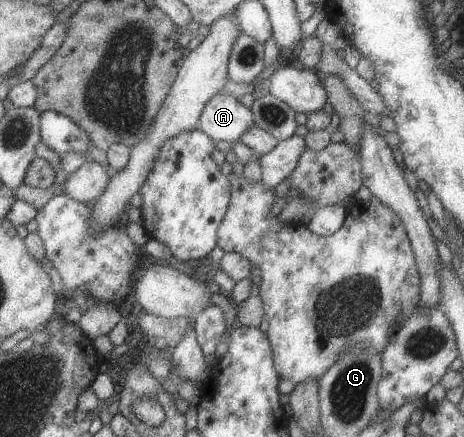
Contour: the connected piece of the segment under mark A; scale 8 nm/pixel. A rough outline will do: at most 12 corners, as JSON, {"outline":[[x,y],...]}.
{"outline":[[222,91],[205,102],[199,128],[235,143],[254,124],[251,111]]}

